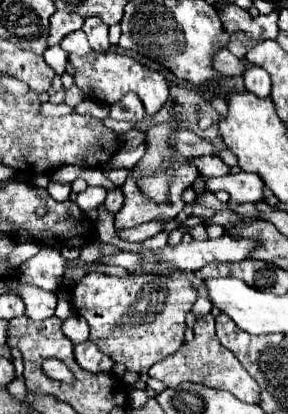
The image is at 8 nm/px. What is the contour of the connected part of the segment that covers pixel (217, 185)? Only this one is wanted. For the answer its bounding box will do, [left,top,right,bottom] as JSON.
[205,173,263,209]

